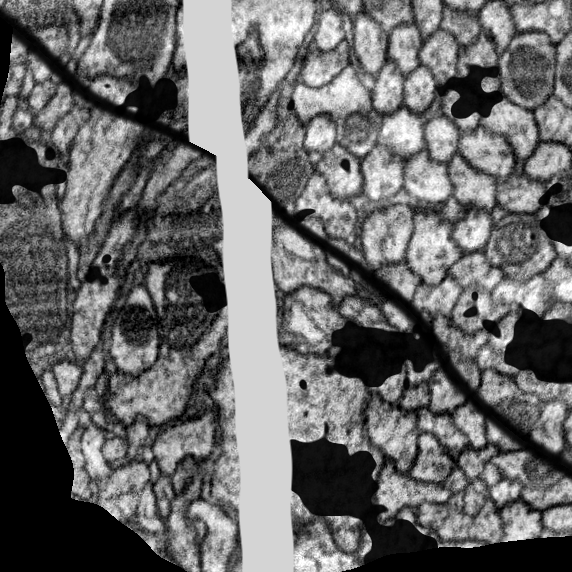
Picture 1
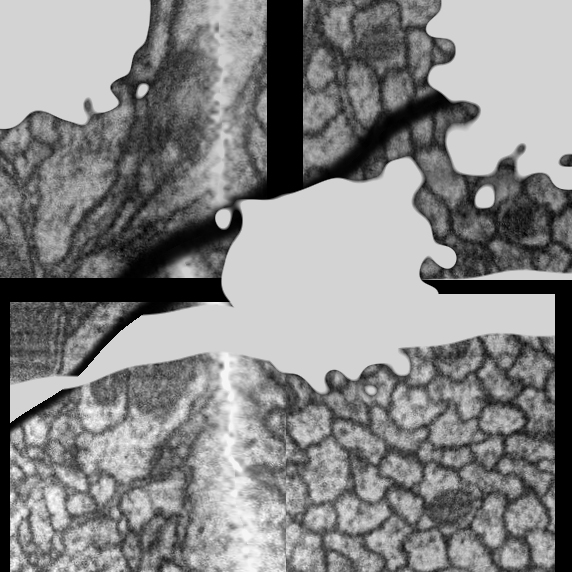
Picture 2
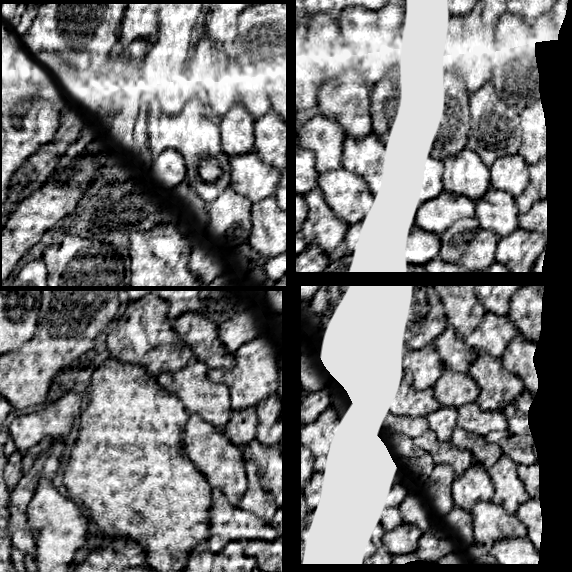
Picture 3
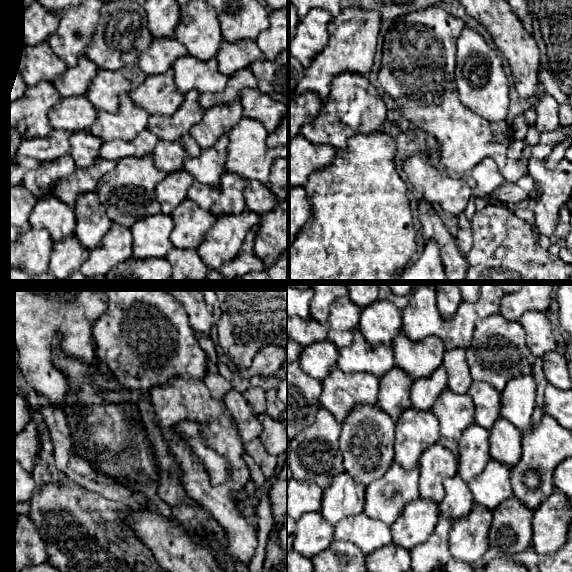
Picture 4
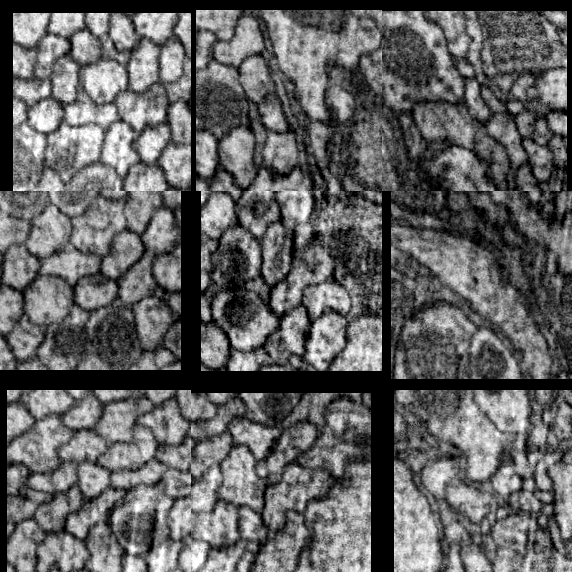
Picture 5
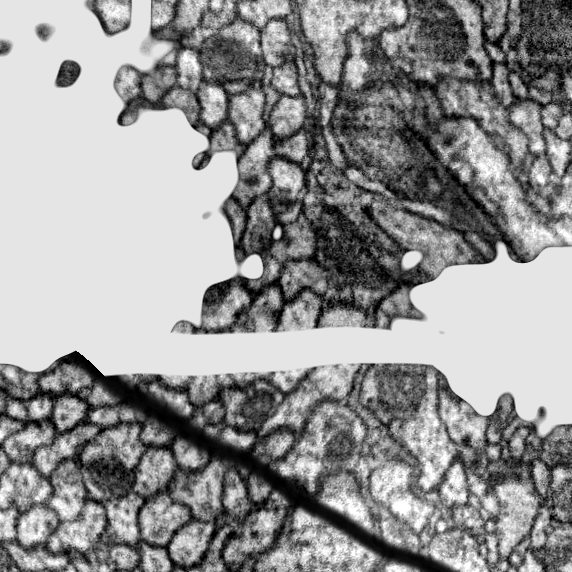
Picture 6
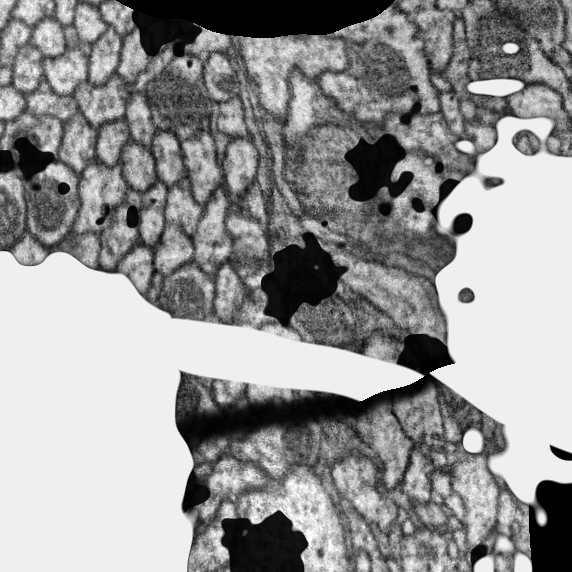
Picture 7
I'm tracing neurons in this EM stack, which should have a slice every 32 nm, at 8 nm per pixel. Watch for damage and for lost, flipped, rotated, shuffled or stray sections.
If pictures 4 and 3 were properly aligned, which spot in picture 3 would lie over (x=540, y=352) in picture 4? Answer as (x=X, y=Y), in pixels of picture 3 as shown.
(x=221, y=39)

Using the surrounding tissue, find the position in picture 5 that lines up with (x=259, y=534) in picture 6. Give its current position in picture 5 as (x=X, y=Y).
(x=282, y=560)

